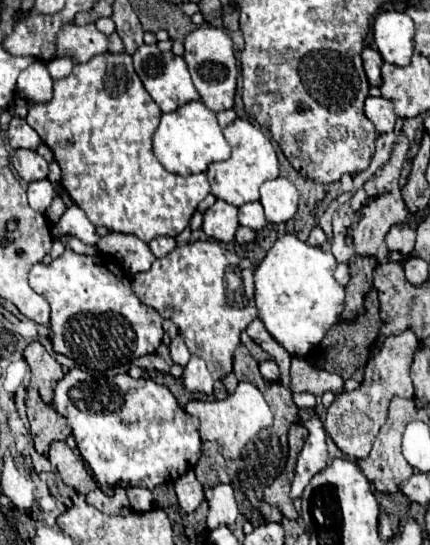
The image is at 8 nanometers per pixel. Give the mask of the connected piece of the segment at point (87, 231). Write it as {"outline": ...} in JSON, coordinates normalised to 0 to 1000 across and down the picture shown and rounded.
{"outline":[[[184,378],[158,380],[147,400],[123,415],[128,437],[151,429],[170,429],[188,437],[198,448],[221,448],[230,440],[230,433],[221,429],[221,415],[202,404],[202,396],[193,393],[193,385],[184,385]]]}

